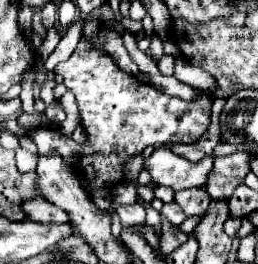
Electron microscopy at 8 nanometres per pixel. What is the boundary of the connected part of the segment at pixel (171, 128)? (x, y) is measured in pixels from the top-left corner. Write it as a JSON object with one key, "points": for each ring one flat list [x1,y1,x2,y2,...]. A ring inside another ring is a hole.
{"points":[[80,40,74,54,56,66,56,74,64,78,78,100,82,128,86,142,76,144,66,137,60,127,38,127,30,130,30,138,36,142,40,154,58,150,68,164,76,164,84,174,90,192,96,188,116,186,124,180,124,166,132,156,140,156,144,148,152,144,194,144,208,130,212,96,202,96,194,102,184,102,176,96,168,96,150,84,140,82,132,74,122,72,110,54,92,42],[80,156,76,162,72,158]]}

